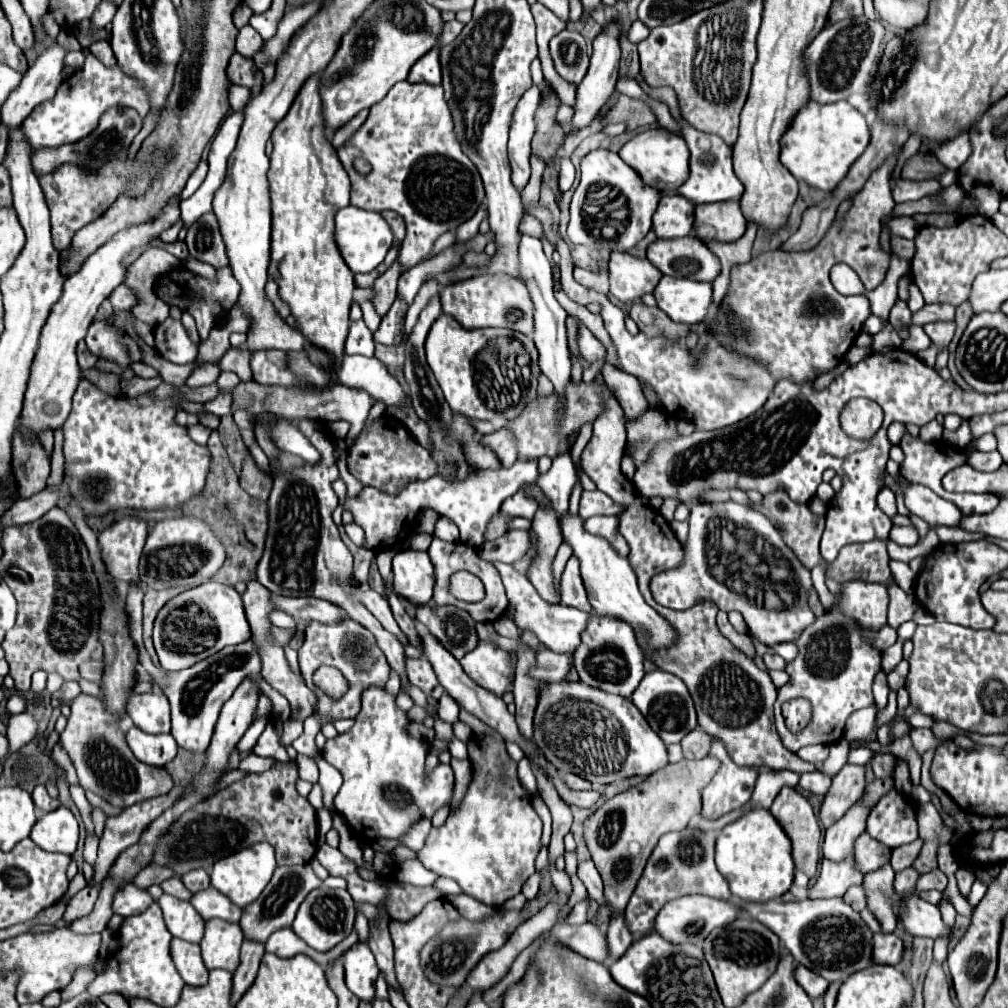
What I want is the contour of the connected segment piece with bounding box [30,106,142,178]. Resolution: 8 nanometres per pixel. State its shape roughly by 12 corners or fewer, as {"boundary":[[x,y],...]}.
{"boundary":[[112,106],[74,144],[32,148],[38,178],[62,164],[98,172],[142,128],[134,108]]}

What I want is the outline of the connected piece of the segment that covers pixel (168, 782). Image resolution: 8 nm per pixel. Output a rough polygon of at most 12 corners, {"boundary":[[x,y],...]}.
{"boundary":[[80,692],[60,736],[84,790],[112,806],[168,794],[164,768],[128,748]]}

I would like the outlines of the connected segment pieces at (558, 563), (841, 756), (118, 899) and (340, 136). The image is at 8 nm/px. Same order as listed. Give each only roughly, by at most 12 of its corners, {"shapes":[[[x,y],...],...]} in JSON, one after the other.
{"shapes":[[[562,542],[552,562],[557,596],[560,599],[560,579],[572,548]],[[844,738],[830,746],[830,756],[820,772],[830,778],[846,764],[848,744]],[[136,884],[114,896],[114,912],[128,918],[150,908],[154,898]],[[368,110],[358,112],[336,130],[332,144],[342,146],[368,118]]]}

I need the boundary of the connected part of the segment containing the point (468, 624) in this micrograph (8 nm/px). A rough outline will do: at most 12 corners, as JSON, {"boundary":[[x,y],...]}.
{"boundary":[[434,602],[416,618],[456,660],[476,648],[472,616]]}

